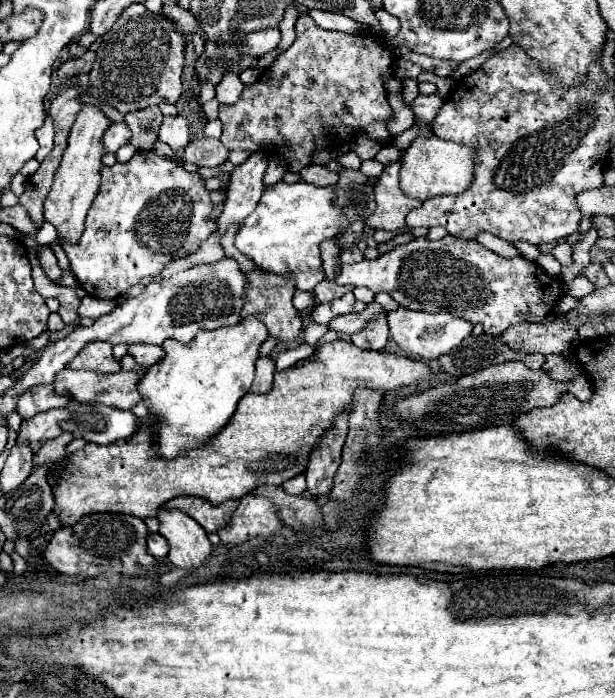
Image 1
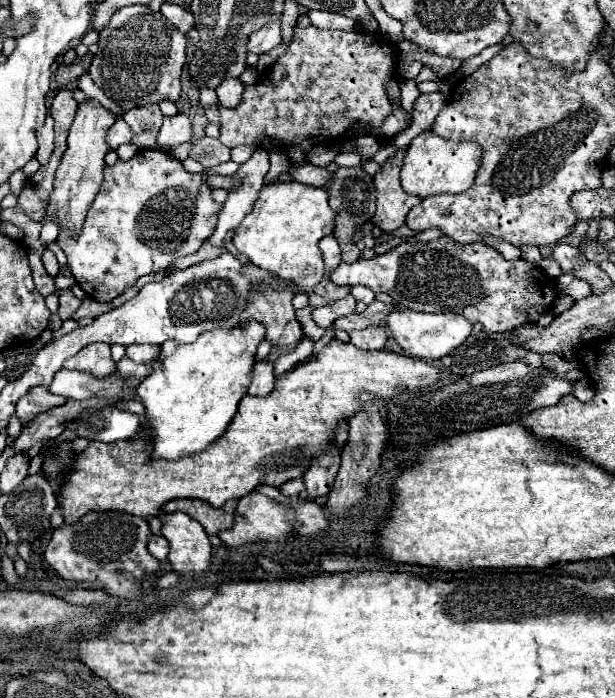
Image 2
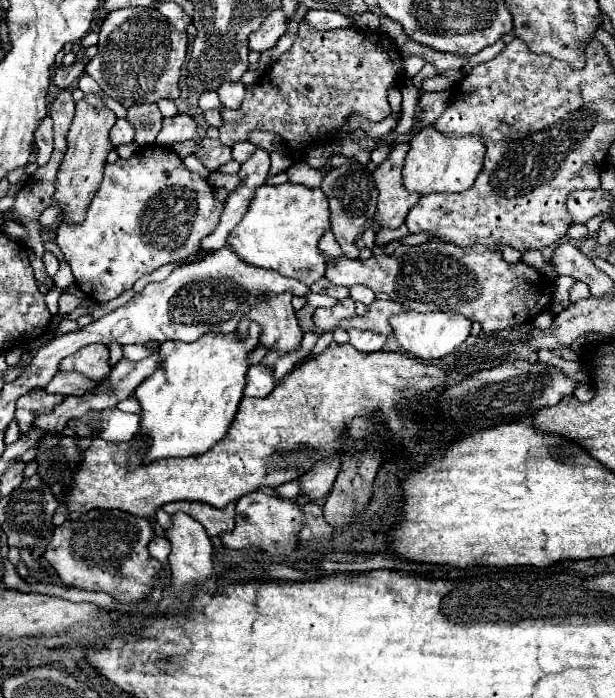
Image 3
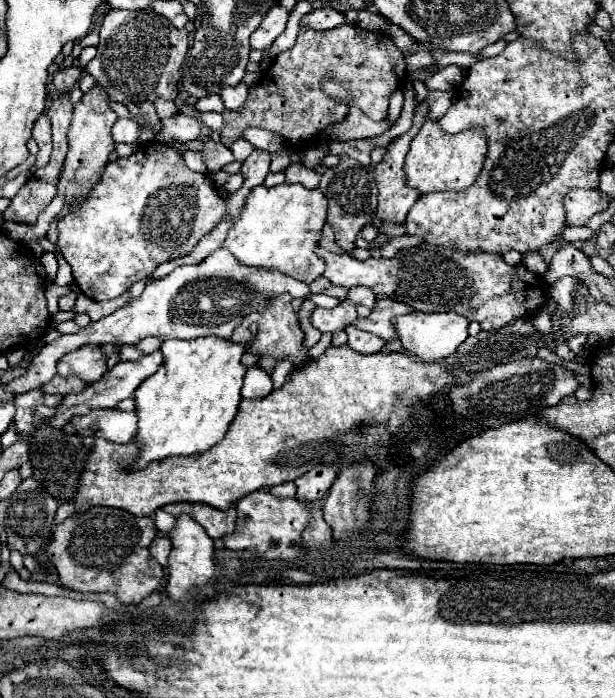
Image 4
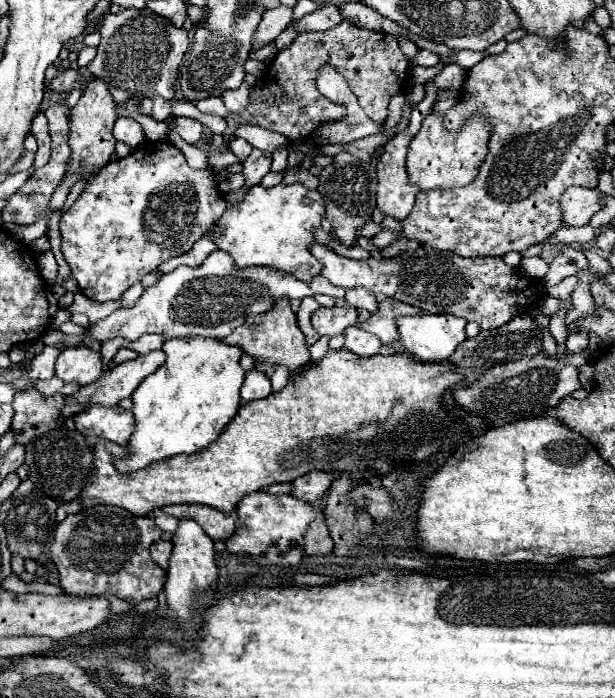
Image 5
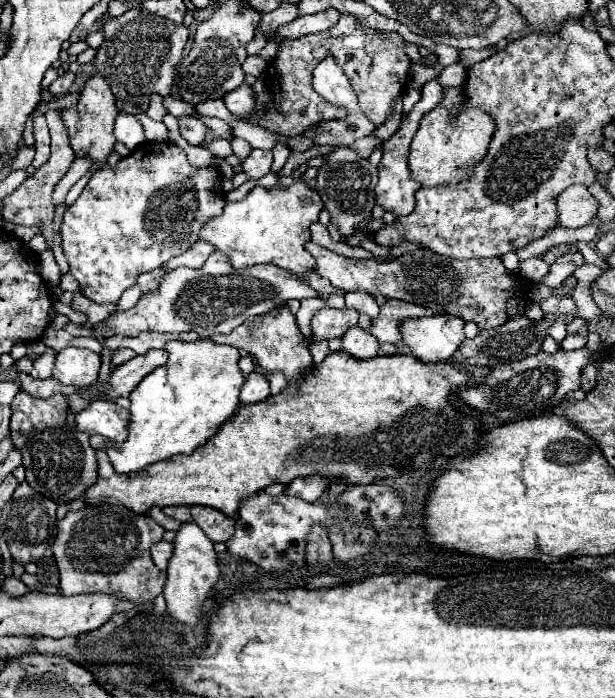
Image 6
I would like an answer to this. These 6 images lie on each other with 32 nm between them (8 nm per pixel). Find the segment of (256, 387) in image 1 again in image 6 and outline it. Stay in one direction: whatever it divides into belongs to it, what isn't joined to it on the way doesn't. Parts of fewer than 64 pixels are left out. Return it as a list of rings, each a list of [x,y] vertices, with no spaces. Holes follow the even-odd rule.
[[[252,372],[252,374],[246,378],[244,386],[242,386],[240,404],[242,404],[242,406],[252,406],[252,404],[258,404],[258,402],[268,400],[268,396],[270,396],[268,380],[266,380],[262,374]]]

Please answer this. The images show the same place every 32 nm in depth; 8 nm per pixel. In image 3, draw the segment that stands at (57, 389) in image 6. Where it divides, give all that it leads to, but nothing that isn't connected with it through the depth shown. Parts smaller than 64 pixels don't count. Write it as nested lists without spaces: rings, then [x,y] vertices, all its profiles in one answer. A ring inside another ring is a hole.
[[[58,372],[52,382],[46,386],[48,394],[62,394],[62,396],[70,396],[70,394],[84,394],[88,392],[88,388],[94,388],[96,382],[92,380],[84,380],[84,376],[76,374],[76,372]]]

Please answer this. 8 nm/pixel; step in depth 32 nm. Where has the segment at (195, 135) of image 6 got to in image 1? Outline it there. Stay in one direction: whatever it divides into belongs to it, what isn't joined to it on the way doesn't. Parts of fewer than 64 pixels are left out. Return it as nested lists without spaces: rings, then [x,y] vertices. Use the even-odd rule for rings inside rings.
[[[172,116],[172,118],[164,118],[160,132],[158,132],[158,140],[168,144],[172,150],[186,146],[190,142],[190,124],[184,116]]]

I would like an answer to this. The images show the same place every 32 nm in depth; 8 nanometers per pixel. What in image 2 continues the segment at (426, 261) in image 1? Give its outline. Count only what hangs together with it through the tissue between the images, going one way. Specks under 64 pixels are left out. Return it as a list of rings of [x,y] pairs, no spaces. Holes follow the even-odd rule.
[[[438,238],[432,242],[418,244],[400,244],[392,252],[382,256],[374,256],[370,260],[356,260],[352,264],[340,262],[328,276],[338,286],[368,286],[372,292],[386,292],[392,296],[396,304],[402,308],[410,308],[416,312],[456,312],[466,320],[480,322],[484,332],[506,332],[510,328],[536,322],[540,314],[552,308],[556,300],[556,278],[546,278],[546,272],[526,260],[504,260],[500,252],[486,244],[456,244],[448,238]]]

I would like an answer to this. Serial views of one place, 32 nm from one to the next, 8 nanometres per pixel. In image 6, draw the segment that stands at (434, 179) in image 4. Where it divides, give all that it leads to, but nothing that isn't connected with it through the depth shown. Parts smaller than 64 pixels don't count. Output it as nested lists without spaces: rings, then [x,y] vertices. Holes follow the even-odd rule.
[[[456,104],[452,108],[436,106],[420,120],[420,128],[410,144],[408,166],[414,180],[418,180],[422,186],[438,186],[464,180],[466,170],[460,166],[476,164],[484,158],[494,130],[496,122],[492,114],[484,112],[482,108],[468,104]]]

